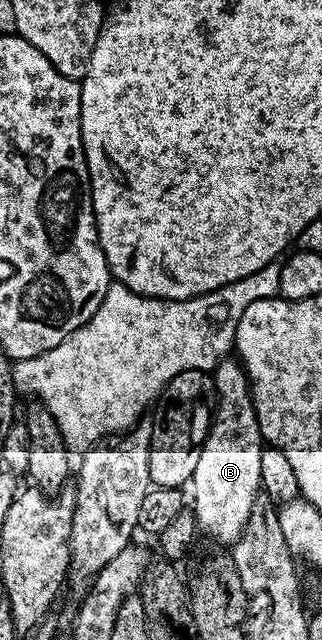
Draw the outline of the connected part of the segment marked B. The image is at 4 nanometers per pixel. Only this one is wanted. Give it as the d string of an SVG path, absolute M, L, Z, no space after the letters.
M223 360L212 371L212 386L218 389L218 410L213 411L210 433L196 463L192 479L194 503L192 509L198 517L198 526L204 534L218 542L233 544L238 541L254 502L262 489L260 456L264 439L258 427L254 400L250 397L248 375L241 361Z

